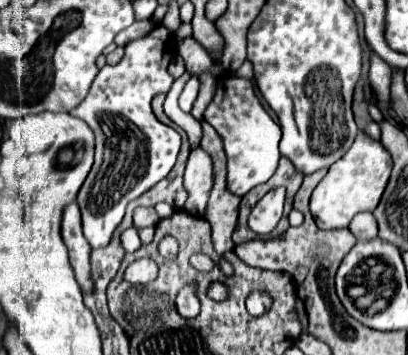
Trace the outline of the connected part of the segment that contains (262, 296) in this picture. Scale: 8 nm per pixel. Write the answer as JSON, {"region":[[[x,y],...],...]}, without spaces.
{"region":[[[254,291],[248,301],[246,301],[246,307],[252,315],[264,315],[270,307],[272,307],[272,297],[268,291]]]}

